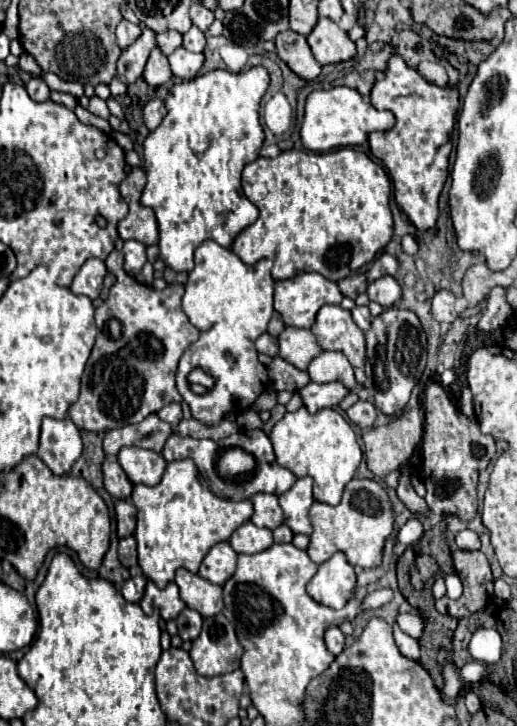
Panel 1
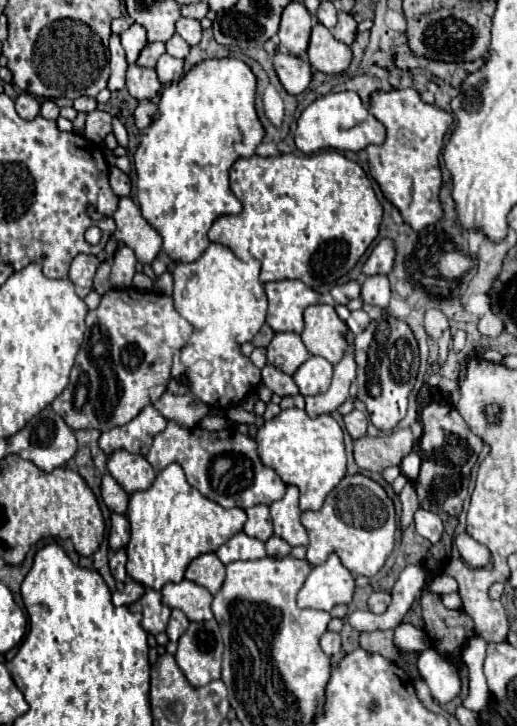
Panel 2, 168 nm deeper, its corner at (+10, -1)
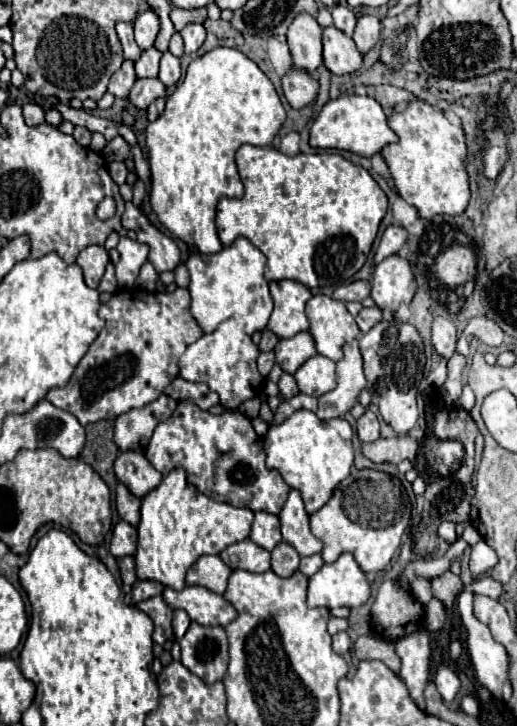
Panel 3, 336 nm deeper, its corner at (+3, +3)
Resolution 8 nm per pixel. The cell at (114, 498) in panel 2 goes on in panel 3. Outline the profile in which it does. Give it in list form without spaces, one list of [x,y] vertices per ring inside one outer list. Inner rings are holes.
[[[121,482],[117,484],[117,490],[115,490],[115,506],[117,506],[119,516],[121,516],[125,522],[137,526],[141,500],[139,500],[137,496],[133,496],[133,494],[129,492],[129,488],[127,488],[125,484],[121,484]]]

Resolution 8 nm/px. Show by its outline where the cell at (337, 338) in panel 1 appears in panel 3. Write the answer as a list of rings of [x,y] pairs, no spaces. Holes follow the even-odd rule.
[[[317,294],[307,302],[307,318],[311,322],[309,332],[315,340],[317,352],[333,362],[343,358],[343,344],[361,334],[345,304],[325,294]]]

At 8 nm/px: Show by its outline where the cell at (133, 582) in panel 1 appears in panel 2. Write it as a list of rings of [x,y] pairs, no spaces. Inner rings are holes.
[[[126,578],[124,588],[112,594],[112,602],[115,606],[129,606],[136,602],[144,594],[144,586],[134,582],[132,578]]]

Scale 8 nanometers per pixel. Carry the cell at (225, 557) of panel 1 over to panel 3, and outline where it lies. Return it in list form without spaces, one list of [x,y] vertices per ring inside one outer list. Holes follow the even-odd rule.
[[[205,554],[189,568],[187,584],[199,584],[215,594],[223,594],[227,588],[229,574],[231,568],[217,554]]]

